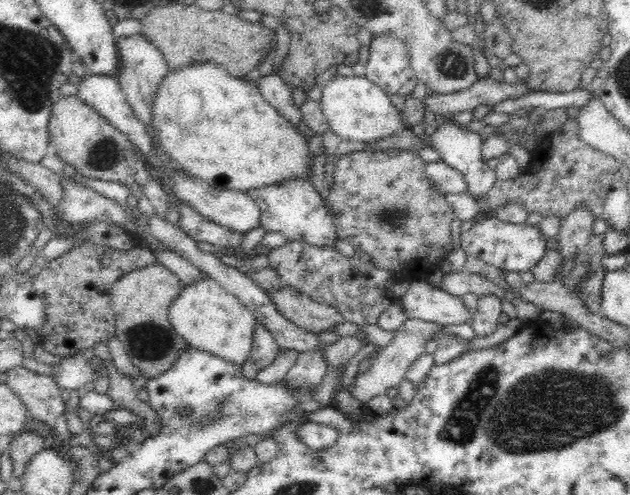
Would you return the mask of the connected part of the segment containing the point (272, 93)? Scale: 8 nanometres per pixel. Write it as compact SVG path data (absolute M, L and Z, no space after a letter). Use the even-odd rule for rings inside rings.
M272 73L267 76L262 75L257 80L256 87L278 113L284 115L298 129L303 129L301 110L292 101L292 87L282 80L279 73Z

